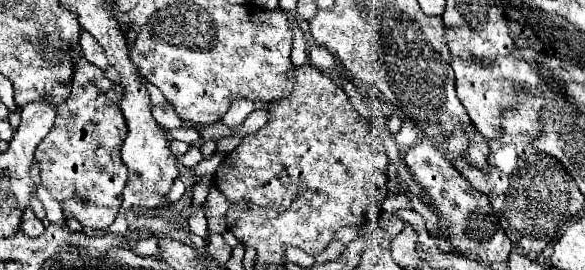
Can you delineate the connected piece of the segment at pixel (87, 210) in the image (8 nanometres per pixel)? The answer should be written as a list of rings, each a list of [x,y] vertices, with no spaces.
[[[39,44],[37,52],[47,62],[61,60],[61,56],[73,58],[71,94],[57,104],[53,130],[35,150],[41,184],[61,204],[65,218],[75,218],[81,226],[93,230],[105,230],[117,216],[127,182],[127,166],[119,158],[123,138],[127,136],[125,118],[119,108],[123,86],[111,82],[101,68],[87,62],[77,46],[63,50]]]

